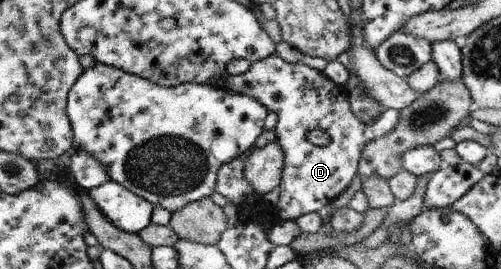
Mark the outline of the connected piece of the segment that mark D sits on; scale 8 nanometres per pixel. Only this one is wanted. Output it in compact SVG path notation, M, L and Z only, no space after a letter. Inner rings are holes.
M272 54L266 59L252 63L245 74L220 76L215 80L215 84L224 91L256 98L269 112L273 111L278 116L275 132L284 152L284 169L278 187L281 194L277 203L281 223L288 220L294 221L309 213L319 213L323 207L340 196L359 172L361 153L366 144L382 137L383 134L392 133L400 121L400 111L386 109L386 112L380 114L373 122L369 124L360 122L352 113L345 88L336 85L328 76L325 76L323 71L309 68L306 64L288 64L278 54ZM316 128L324 129L331 137L331 142L326 147L312 145L305 138L308 131Z

